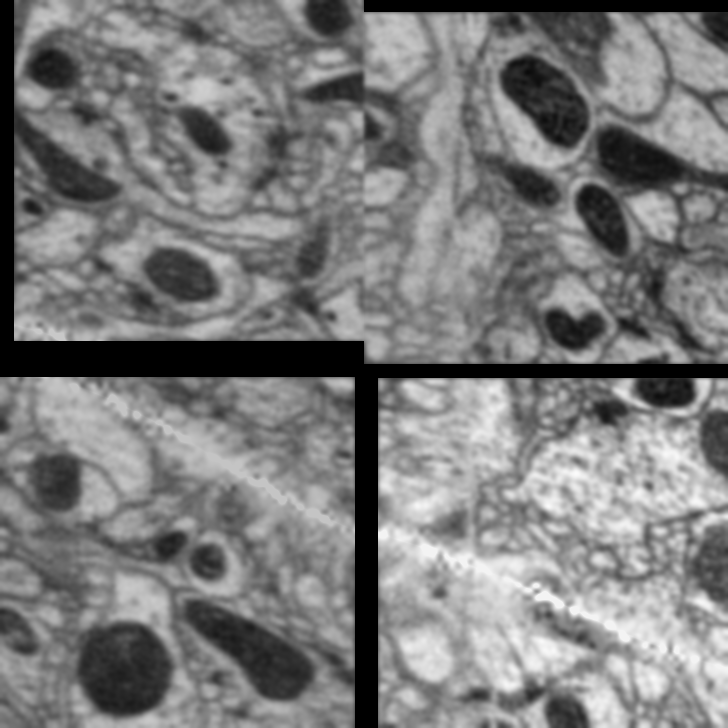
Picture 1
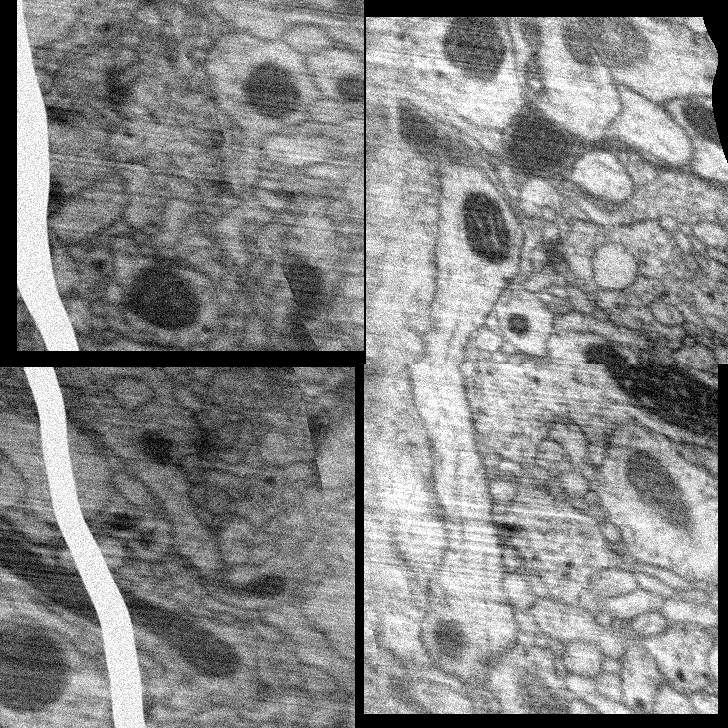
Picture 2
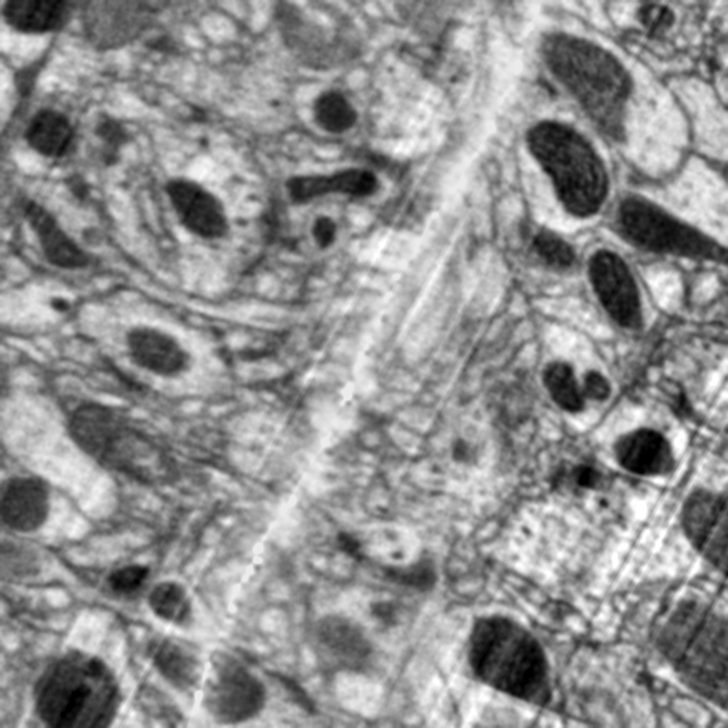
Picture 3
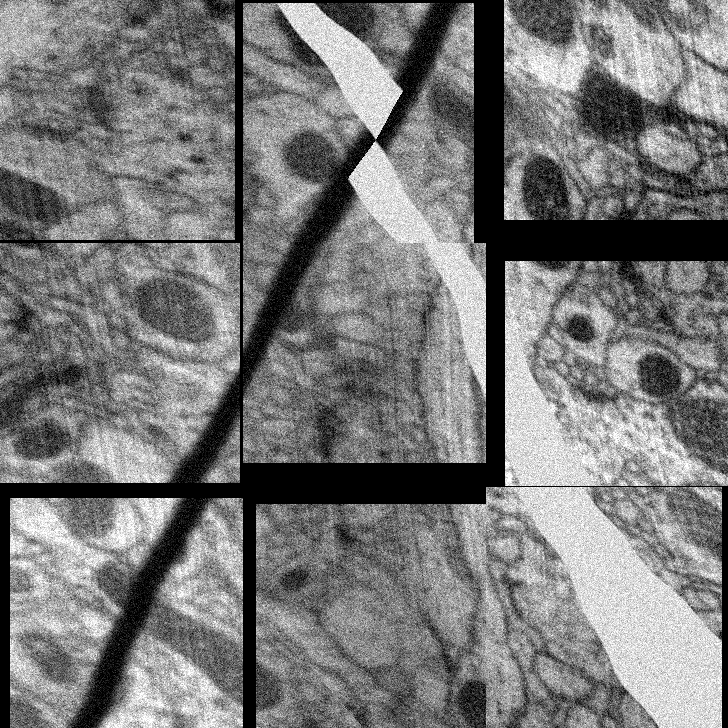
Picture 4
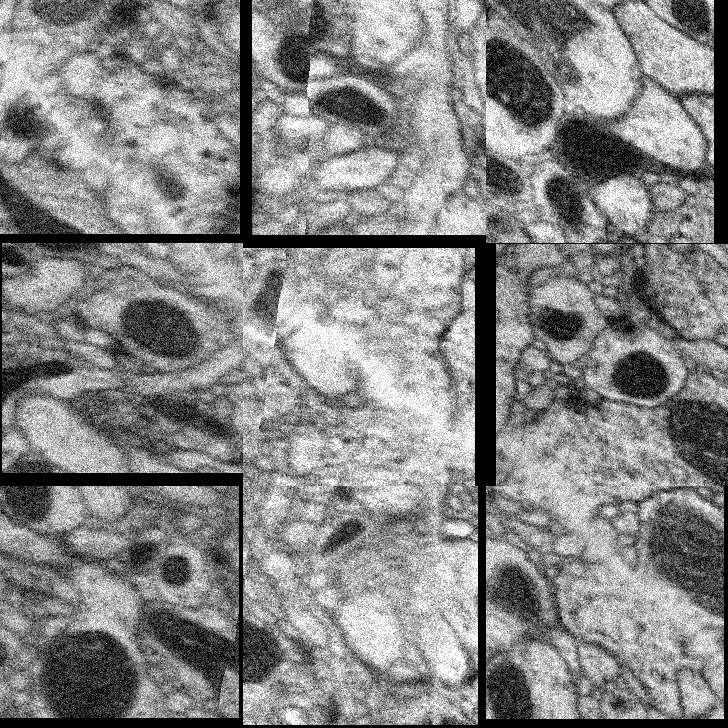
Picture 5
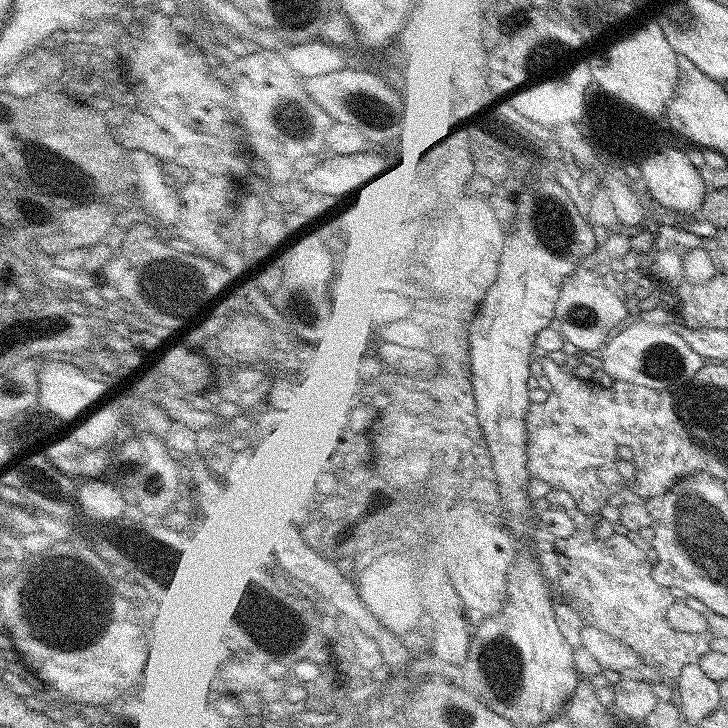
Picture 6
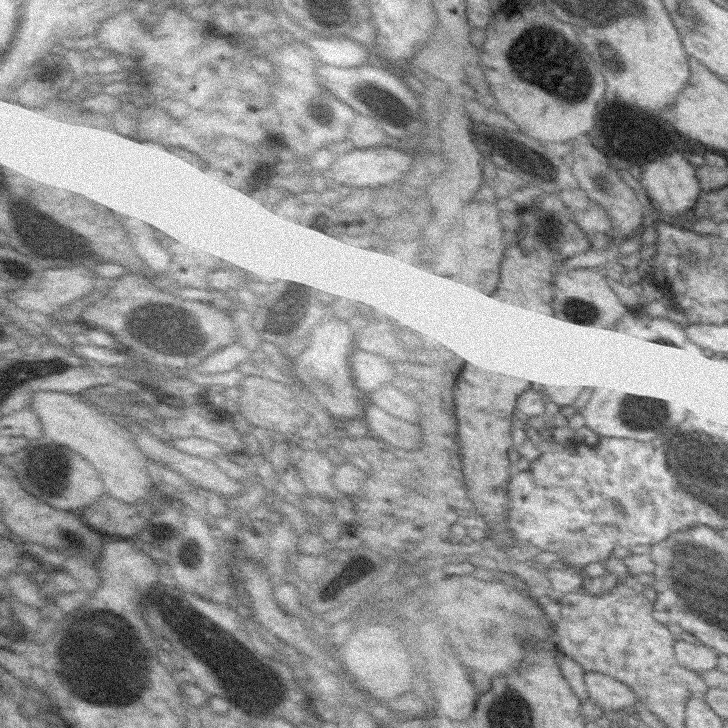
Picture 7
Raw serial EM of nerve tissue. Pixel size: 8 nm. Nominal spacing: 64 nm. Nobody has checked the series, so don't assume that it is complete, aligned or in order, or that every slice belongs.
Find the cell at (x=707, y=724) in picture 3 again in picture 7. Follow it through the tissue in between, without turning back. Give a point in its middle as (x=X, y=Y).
(x=697, y=658)

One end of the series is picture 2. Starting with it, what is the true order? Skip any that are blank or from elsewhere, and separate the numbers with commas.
2, 4, 6, 7, 5, 1, 3

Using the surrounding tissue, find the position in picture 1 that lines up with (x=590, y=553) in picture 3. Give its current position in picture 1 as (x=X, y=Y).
(x=618, y=490)

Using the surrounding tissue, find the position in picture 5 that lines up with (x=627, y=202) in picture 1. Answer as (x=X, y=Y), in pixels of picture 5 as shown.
(x=593, y=193)

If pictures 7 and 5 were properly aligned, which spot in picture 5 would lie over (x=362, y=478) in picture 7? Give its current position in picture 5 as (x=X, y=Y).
(x=356, y=448)

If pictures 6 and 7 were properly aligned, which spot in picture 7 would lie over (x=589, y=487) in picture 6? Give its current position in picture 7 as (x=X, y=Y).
(x=584, y=542)

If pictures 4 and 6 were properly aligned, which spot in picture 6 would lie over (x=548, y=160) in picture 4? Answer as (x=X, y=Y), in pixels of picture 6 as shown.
(x=552, y=191)

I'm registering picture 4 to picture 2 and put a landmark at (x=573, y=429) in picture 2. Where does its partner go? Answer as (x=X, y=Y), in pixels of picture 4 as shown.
(x=640, y=476)

